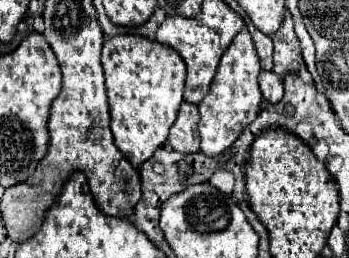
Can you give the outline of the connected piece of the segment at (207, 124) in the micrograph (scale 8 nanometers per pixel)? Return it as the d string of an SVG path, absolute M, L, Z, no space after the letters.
M243 28L231 42L231 46L225 50L225 54L221 56L217 74L213 78L213 84L207 92L207 96L201 100L199 104L199 136L201 136L201 152L207 156L217 156L223 150L227 150L237 136L243 132L243 128L247 124L251 124L251 120L259 114L261 110L261 90L257 84L257 76L259 76L261 68L259 68L259 56L257 50L253 46L251 34L247 32L247 28Z

